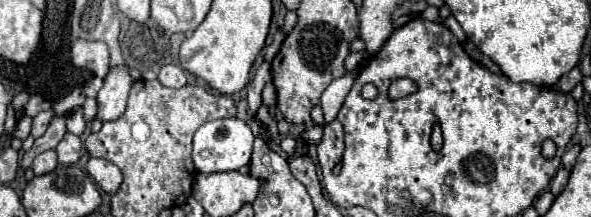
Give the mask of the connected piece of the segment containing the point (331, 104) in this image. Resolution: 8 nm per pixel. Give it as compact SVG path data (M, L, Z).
M355 66L353 70L349 70L347 74L335 78L327 88L325 92L321 94L321 108L323 108L323 118L325 118L325 124L331 124L335 118L337 118L337 112L345 100L345 96L349 94L351 86L353 86L353 80L355 76L361 72L363 66Z

